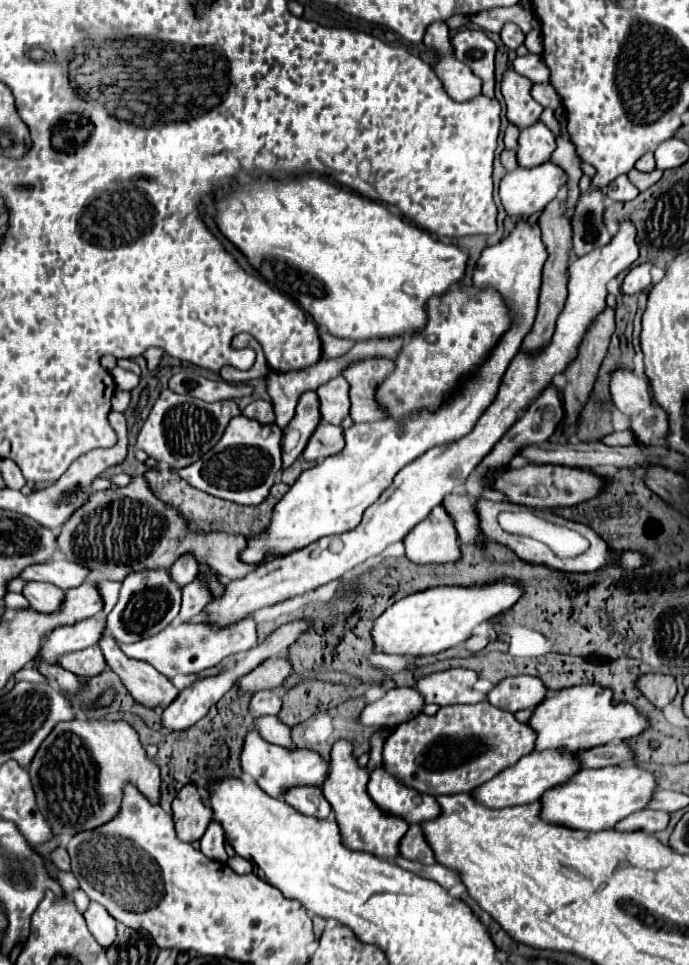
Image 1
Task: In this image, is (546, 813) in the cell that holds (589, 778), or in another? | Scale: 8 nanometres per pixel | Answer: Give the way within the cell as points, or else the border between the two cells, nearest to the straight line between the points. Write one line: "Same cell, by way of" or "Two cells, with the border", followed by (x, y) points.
Same cell, by way of (593, 788), (570, 791)

